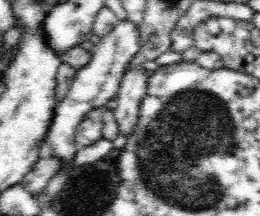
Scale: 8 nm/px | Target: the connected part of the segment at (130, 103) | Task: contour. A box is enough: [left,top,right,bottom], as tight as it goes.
[113,67,148,136]

